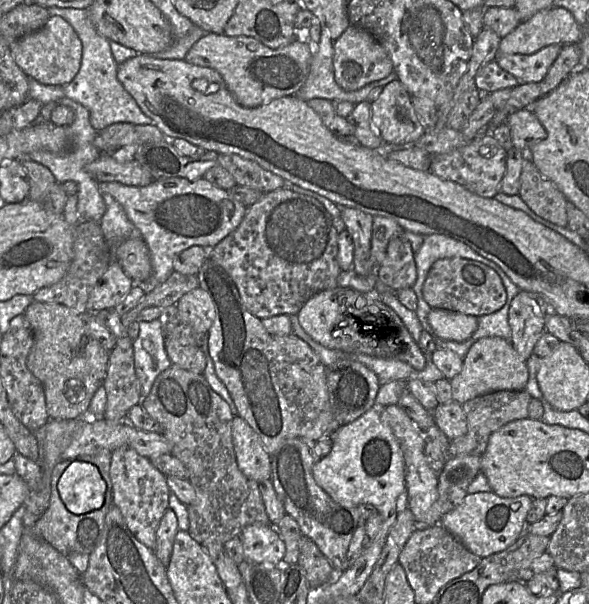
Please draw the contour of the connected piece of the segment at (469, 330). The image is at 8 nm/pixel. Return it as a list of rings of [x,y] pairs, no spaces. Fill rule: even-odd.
[[[432,309],[428,314],[428,323],[434,335],[458,342],[468,340],[478,327],[476,316],[444,309]]]

